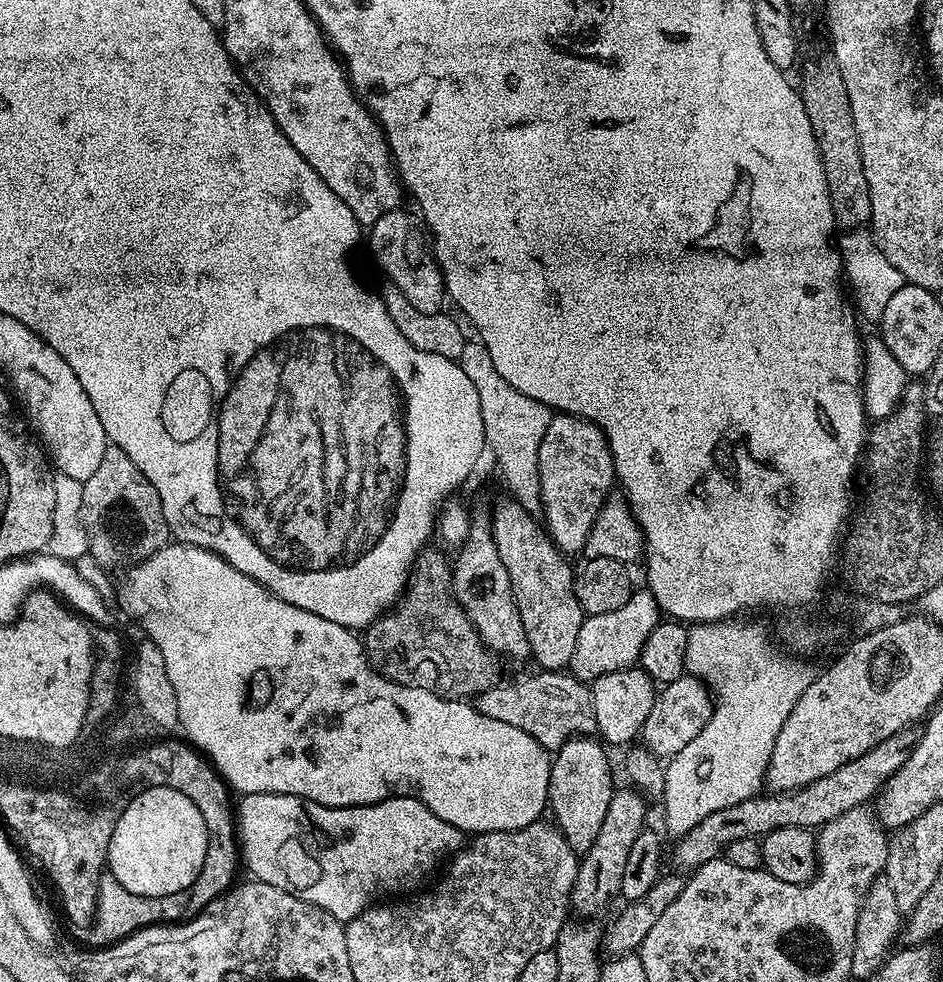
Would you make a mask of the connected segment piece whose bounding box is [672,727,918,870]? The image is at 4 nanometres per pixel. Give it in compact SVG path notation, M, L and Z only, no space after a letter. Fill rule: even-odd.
M915 727L905 728L903 732L886 738L886 742L874 746L866 754L838 766L834 774L826 774L826 778L799 788L797 792L777 792L767 794L768 796L757 794L746 798L746 802L734 802L734 806L726 806L726 810L714 810L714 814L708 814L702 822L698 822L698 826L694 826L694 830L675 841L672 864L676 868L673 869L701 868L707 860L717 859L724 848L735 840L751 836L763 838L779 828L819 830L834 818L855 808L865 807L869 803L867 800L871 801L883 789L886 781L906 762L917 739L918 732Z

